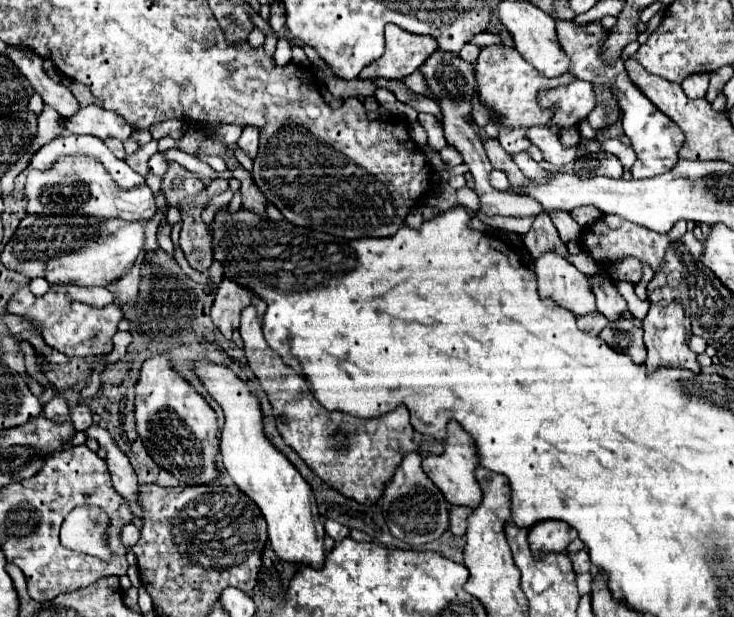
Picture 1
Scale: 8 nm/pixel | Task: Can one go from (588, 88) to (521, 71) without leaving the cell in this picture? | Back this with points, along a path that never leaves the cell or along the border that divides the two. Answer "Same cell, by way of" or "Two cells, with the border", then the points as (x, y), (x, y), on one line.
Two cells, with the border (549, 124), (554, 113), (557, 111), (557, 106), (542, 107), (539, 102), (541, 90), (555, 89), (559, 86), (569, 85), (577, 80)

